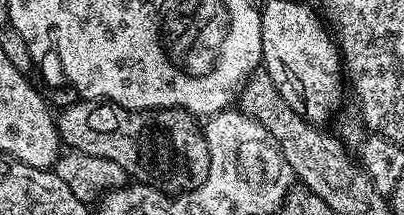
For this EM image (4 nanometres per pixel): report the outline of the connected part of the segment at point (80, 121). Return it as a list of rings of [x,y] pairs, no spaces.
[[[76,101],[56,116],[57,131],[66,148],[82,151],[91,157],[107,157],[125,171],[130,180],[151,183],[170,193],[193,191],[209,172],[209,146],[198,116],[178,107],[160,107],[158,111],[129,111],[117,103]]]

